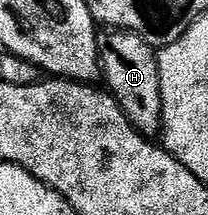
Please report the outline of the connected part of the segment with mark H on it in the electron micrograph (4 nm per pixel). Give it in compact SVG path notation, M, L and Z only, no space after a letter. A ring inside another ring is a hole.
M108 28L98 33L99 63L106 91L121 106L125 118L142 136L155 138L163 130L163 103L161 102L161 74L156 49L140 36L120 28Z

